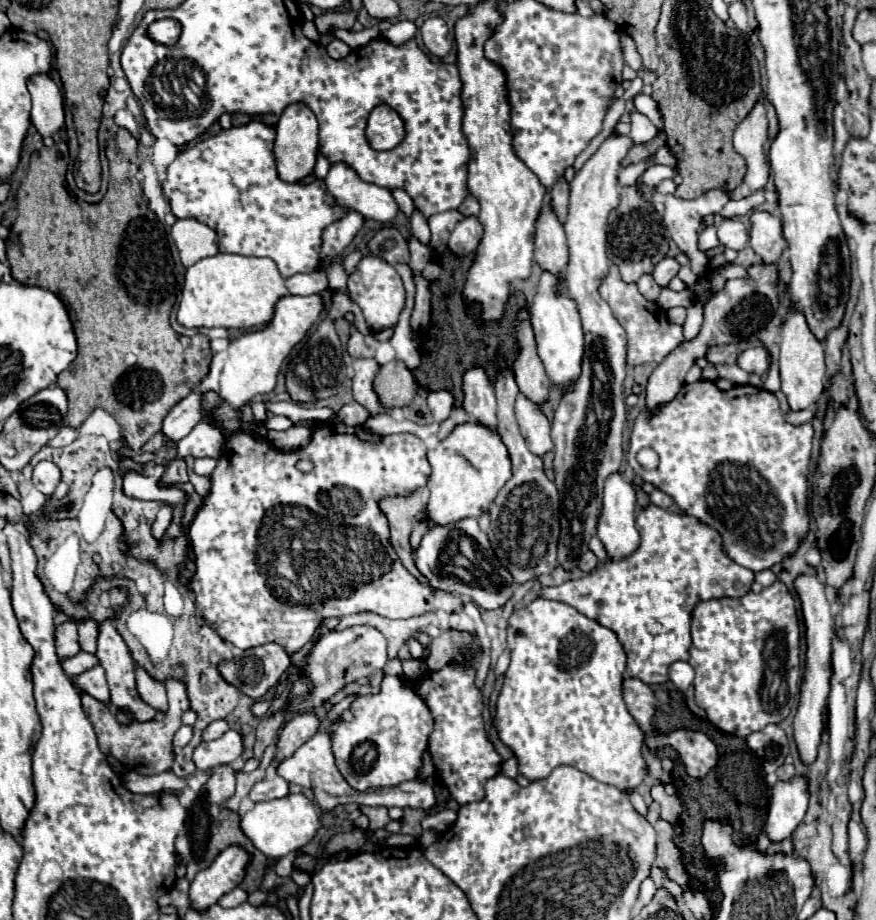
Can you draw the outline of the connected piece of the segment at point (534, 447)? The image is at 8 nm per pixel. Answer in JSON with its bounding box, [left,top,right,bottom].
[515,394,553,456]

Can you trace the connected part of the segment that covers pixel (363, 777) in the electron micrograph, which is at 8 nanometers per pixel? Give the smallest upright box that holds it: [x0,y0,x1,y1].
[333,676,433,790]

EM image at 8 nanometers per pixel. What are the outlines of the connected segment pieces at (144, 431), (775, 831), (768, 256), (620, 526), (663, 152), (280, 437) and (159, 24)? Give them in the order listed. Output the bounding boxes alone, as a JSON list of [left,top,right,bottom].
[[5,126,212,452],[765,776,809,842],[749,212,787,264],[597,472,639,560],[653,146,677,166],[269,424,311,450],[147,18,181,46]]

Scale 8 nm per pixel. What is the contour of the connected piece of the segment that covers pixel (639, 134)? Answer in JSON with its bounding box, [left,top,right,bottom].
[629,110,657,144]

